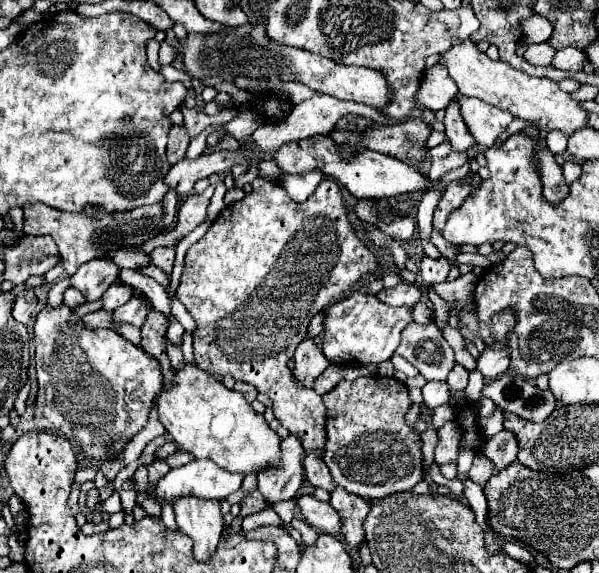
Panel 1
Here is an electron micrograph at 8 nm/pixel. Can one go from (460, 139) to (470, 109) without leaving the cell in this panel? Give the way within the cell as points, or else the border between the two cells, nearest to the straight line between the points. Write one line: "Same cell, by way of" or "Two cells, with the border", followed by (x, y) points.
Two cells, with the border (453, 101), (459, 105), (461, 117), (463, 117), (463, 121), (465, 121), (465, 125), (467, 125), (467, 129), (473, 135), (476, 143)

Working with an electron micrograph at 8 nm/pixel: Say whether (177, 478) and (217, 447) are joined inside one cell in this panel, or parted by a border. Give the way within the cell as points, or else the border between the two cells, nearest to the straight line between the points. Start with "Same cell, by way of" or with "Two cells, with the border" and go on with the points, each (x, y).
Two cells, with the border (196, 459), (210, 459), (222, 468), (228, 469), (233, 473), (242, 473), (242, 476), (244, 476)

